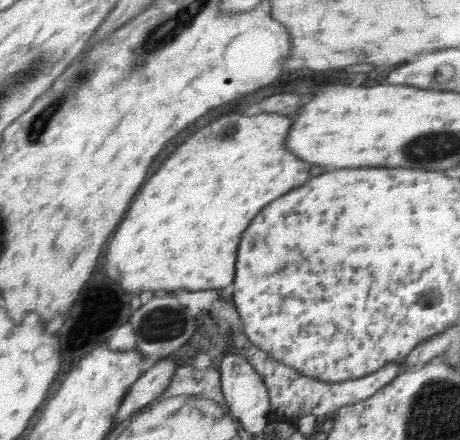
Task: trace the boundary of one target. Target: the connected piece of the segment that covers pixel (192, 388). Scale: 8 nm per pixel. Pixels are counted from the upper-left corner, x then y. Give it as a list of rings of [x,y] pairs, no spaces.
[[[193,366],[180,367],[170,388],[158,396],[154,403],[163,402],[174,395],[212,398],[212,401],[218,402],[224,410],[229,409],[222,392],[221,372],[214,367],[207,370],[197,370]]]

